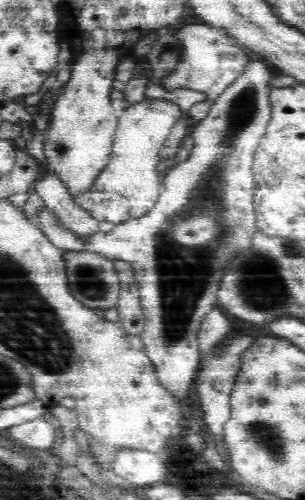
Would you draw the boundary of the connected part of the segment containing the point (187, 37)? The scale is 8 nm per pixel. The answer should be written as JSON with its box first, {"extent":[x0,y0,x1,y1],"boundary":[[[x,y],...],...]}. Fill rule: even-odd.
{"extent":[162,21,246,120],"boundary":[[[197,21],[187,27],[179,27],[179,40],[183,42],[183,55],[181,63],[175,67],[172,77],[162,82],[165,91],[175,91],[177,88],[191,88],[207,95],[203,101],[197,101],[191,105],[188,111],[189,117],[202,120],[209,111],[213,100],[221,93],[221,90],[237,77],[238,71],[246,62],[246,55],[236,39],[230,36],[226,29],[217,26],[209,27],[203,21]]]}

